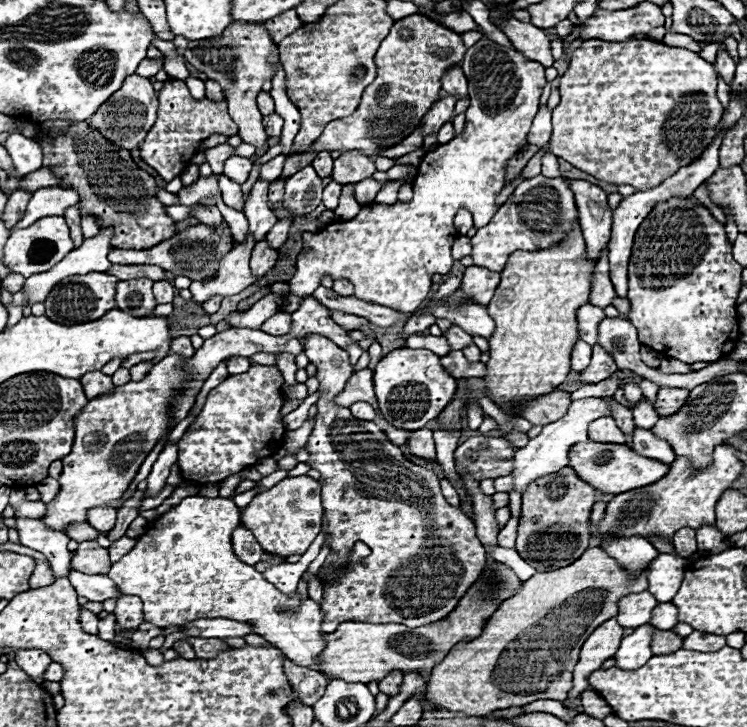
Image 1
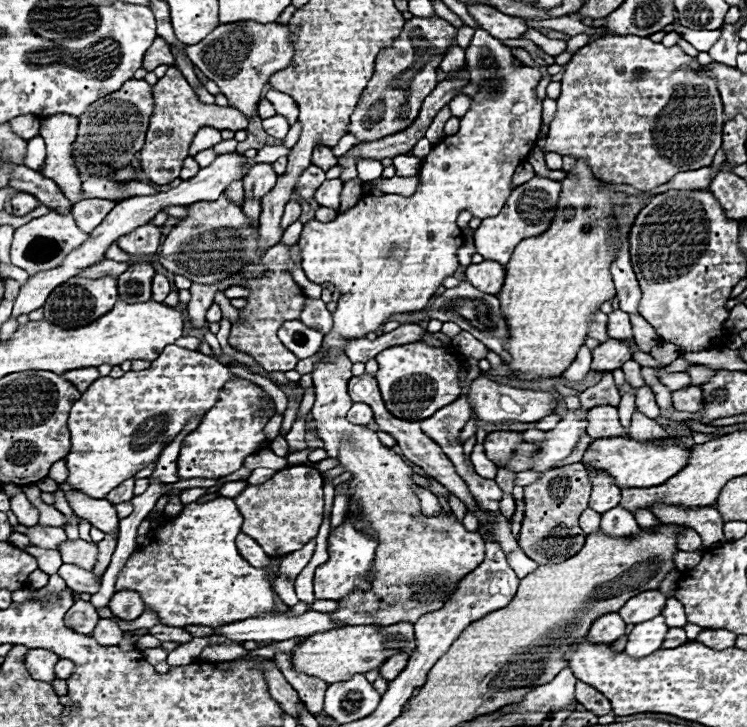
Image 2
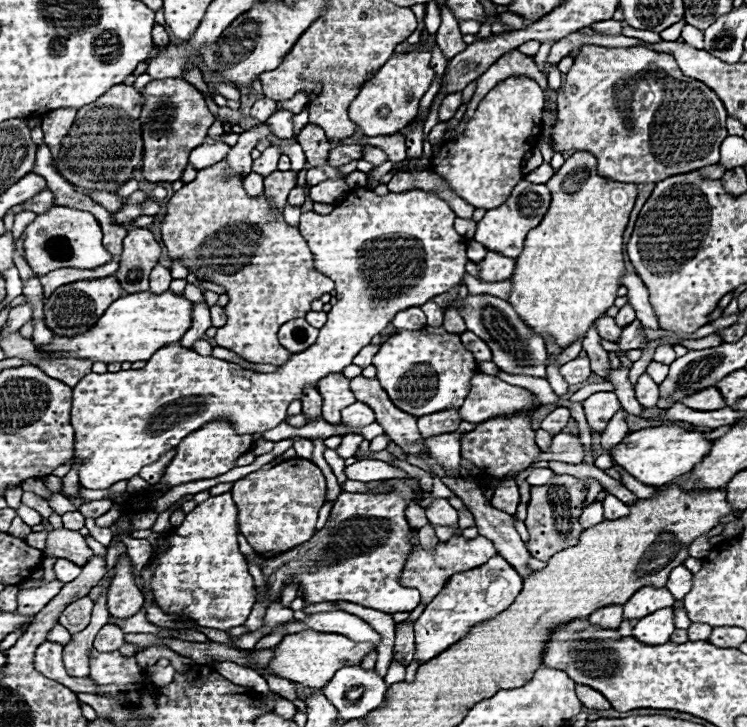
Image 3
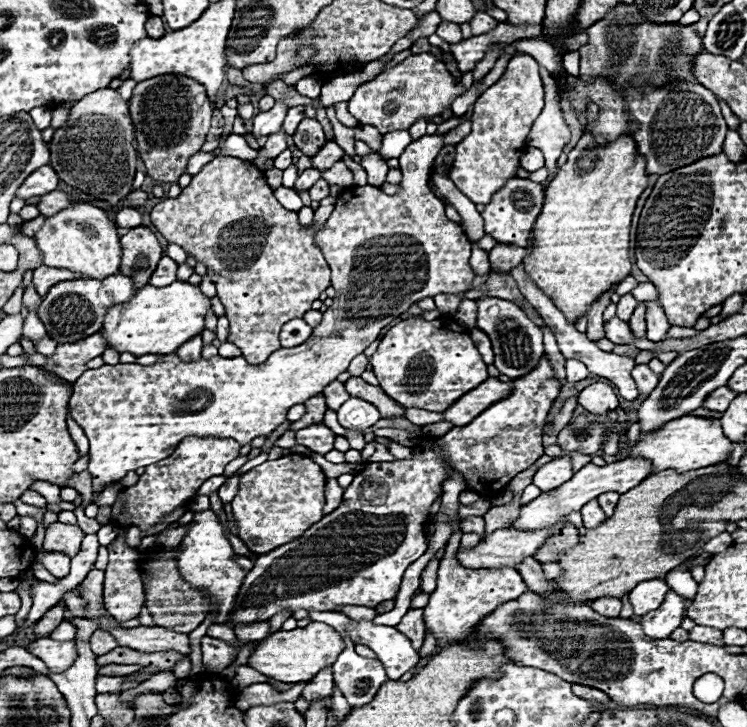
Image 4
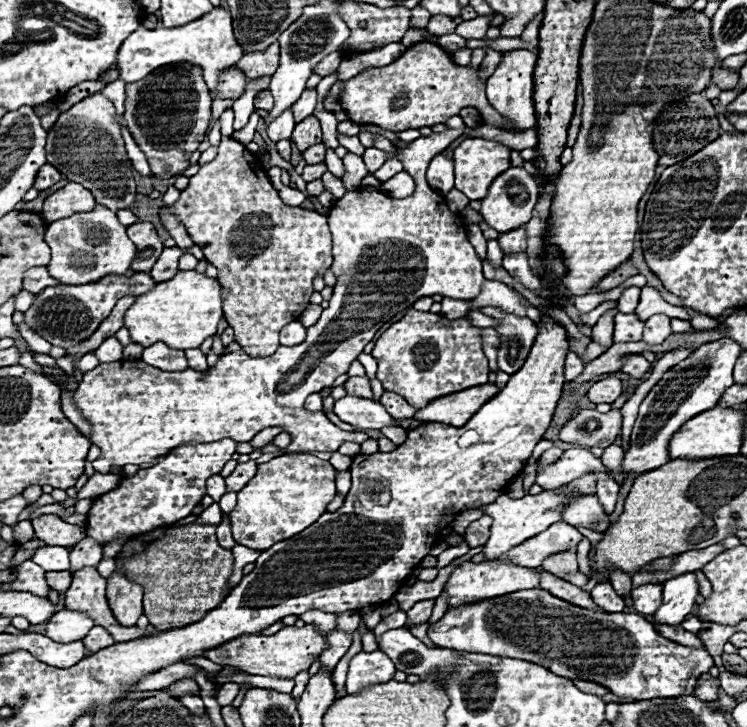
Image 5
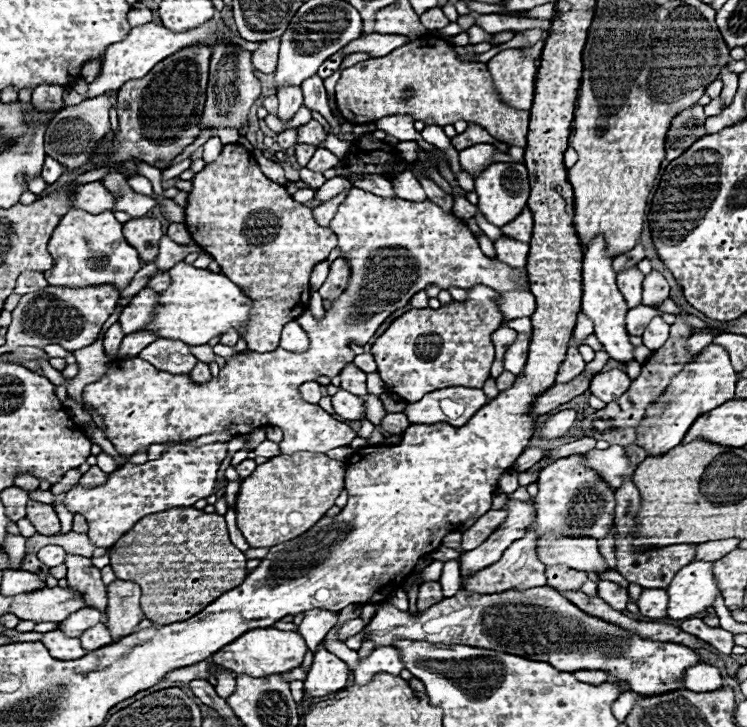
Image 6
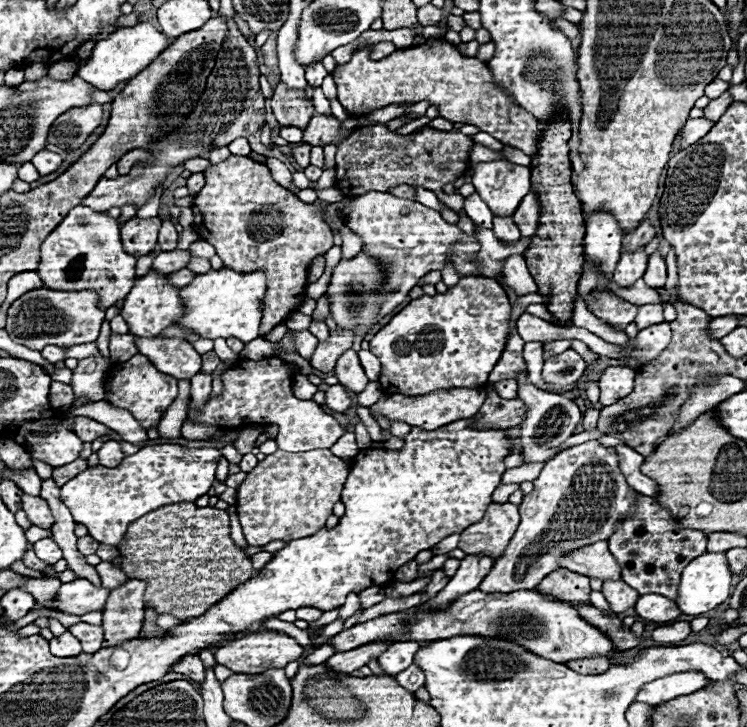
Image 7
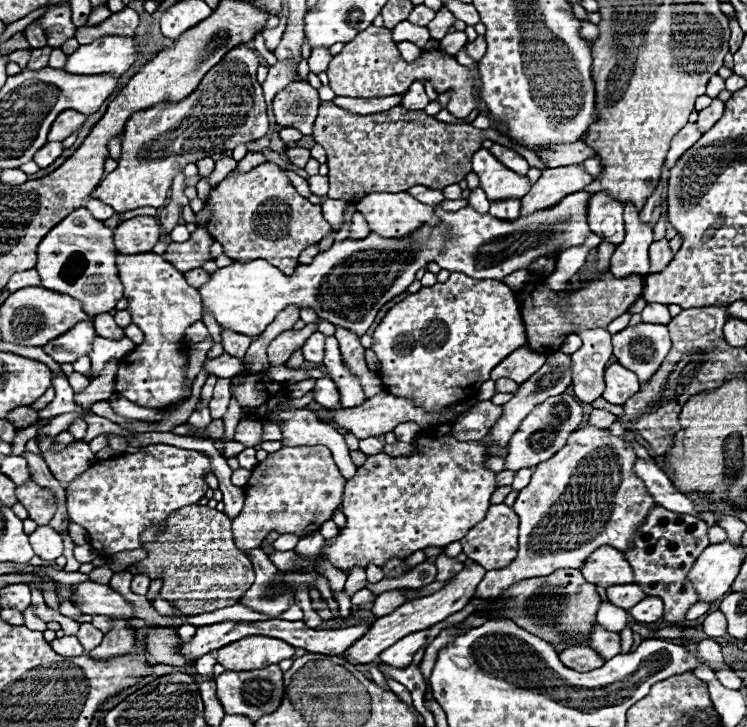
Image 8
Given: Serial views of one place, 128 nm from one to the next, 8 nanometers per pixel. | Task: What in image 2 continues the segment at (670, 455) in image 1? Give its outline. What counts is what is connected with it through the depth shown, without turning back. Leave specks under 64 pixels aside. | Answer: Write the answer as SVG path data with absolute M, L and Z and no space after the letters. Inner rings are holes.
M634 412L628 428L628 436L638 438L638 442L654 442L654 438L668 438L668 432L654 420L646 418L644 414Z

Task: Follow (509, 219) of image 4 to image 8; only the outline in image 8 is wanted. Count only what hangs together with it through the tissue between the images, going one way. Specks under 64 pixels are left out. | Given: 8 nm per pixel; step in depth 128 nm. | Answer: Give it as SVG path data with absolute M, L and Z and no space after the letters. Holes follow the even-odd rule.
M480 148L472 156L472 172L478 174L480 188L486 192L490 202L498 198L522 198L532 186L524 174L514 174L502 166L486 148Z

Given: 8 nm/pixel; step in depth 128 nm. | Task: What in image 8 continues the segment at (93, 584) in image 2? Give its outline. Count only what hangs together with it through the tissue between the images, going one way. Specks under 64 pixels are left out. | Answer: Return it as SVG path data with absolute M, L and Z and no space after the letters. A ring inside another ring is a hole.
M40 526L34 534L30 534L30 544L36 556L40 556L42 560L52 562L62 556L62 538L50 526Z

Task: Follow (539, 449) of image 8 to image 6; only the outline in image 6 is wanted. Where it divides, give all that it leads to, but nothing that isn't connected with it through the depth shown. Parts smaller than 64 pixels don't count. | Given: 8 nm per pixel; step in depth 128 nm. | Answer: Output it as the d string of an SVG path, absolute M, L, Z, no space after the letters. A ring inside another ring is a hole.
M518 334L518 338L508 346L508 350L504 354L504 368L508 372L520 374L524 370L526 356L528 356L528 342L530 342L530 338L526 334ZM562 410L562 412L550 416L544 422L544 428L540 430L542 432L542 438L544 440L556 440L556 438L564 436L572 428L574 420L576 420L576 412L574 410Z

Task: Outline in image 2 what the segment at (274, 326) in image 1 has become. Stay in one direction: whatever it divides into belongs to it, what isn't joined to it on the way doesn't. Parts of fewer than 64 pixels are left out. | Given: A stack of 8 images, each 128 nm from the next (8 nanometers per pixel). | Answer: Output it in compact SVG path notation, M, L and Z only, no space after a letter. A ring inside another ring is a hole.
M294 320L294 322L284 322L278 328L278 338L298 358L310 358L312 354L316 354L318 346L322 344L324 334L320 334L318 330L310 330L302 322Z

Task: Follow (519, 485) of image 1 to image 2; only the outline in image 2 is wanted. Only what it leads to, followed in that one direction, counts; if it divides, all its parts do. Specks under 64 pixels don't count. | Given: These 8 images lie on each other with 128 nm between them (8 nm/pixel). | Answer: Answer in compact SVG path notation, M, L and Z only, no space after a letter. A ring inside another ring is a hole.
M566 396L564 398L568 412L566 416L556 424L554 430L546 432L546 438L538 442L538 452L532 456L532 468L534 472L546 472L550 468L556 468L558 462L568 458L586 432L586 412L580 410L578 396Z

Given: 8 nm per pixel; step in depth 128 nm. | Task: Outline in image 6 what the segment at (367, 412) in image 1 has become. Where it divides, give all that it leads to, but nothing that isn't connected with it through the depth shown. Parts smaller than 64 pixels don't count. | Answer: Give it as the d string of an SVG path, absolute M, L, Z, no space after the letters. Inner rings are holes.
M338 390L338 394L332 396L332 406L338 416L344 420L362 420L366 418L366 404L364 398L354 396L346 390ZM400 412L400 414L386 414L380 422L380 428L390 432L390 434L402 434L406 430L406 426L410 426L410 422L406 422L406 416Z

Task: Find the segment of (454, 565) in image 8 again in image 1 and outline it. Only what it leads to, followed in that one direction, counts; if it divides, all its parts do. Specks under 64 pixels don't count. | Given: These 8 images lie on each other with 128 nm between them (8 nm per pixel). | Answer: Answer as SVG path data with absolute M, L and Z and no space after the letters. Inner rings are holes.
M394 672L394 674L386 676L386 678L380 682L380 692L384 692L386 696L394 696L394 694L398 694L400 684L402 684L402 674L400 674L400 672Z

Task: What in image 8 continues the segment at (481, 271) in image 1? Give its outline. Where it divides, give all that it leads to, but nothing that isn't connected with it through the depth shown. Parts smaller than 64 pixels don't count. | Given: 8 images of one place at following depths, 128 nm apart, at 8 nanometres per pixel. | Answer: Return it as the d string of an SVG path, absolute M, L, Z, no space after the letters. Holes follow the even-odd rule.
M576 164L560 166L560 168L546 168L540 180L520 200L522 202L520 214L534 214L534 210L546 210L546 206L554 206L558 198L584 190L590 182L592 182L592 176L586 174Z

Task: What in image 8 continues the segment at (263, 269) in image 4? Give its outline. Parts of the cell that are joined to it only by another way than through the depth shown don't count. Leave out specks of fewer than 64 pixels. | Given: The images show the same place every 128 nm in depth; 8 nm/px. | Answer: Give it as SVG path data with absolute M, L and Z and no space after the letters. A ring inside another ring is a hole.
M264 162L250 172L228 174L216 188L212 188L206 206L212 212L212 218L206 222L206 230L224 246L224 254L228 258L234 262L252 262L254 258L262 258L272 266L278 266L284 274L294 274L300 264L300 254L332 232L330 224L322 216L320 204L310 204L302 198L290 186L284 172L272 162Z

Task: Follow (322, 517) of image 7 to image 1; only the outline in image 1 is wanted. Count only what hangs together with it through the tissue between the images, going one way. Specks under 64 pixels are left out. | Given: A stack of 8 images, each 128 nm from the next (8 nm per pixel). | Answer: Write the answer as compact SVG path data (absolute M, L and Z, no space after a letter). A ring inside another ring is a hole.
M308 476L284 478L274 488L258 494L242 512L242 524L256 536L260 546L276 556L294 556L304 554L314 538L320 534L322 522L322 502L320 502L320 484Z

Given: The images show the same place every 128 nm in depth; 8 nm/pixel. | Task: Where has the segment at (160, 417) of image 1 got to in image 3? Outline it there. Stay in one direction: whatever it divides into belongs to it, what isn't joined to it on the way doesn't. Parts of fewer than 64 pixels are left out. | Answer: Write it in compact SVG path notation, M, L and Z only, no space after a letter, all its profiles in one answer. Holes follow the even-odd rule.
M510 76L498 82L478 104L474 116L466 122L464 134L448 140L432 156L430 170L442 176L452 192L474 208L498 208L510 196L510 190L522 180L522 158L530 152L542 132L542 88L528 76ZM366 188L352 190L328 216L320 216L316 212L302 214L298 228L314 254L314 266L318 272L336 282L338 292L338 302L332 306L326 326L320 328L316 344L300 354L292 354L292 358L284 366L278 366L272 374L250 372L232 362L218 360L214 356L200 356L194 350L182 350L182 346L170 344L156 352L142 370L120 370L114 374L92 372L84 376L74 388L72 398L72 426L76 434L74 458L80 460L80 484L88 490L102 490L120 480L130 480L144 466L156 462L164 452L178 446L178 442L190 432L218 418L230 420L238 434L272 430L286 419L290 402L301 399L304 386L316 386L320 378L338 374L350 366L352 358L368 346L372 336L380 334L398 312L422 306L430 298L444 294L462 282L464 266L468 262L468 243L456 234L454 218L456 214L448 202L438 198L434 192L420 192L414 196L396 196L390 192L386 196L378 196Z

